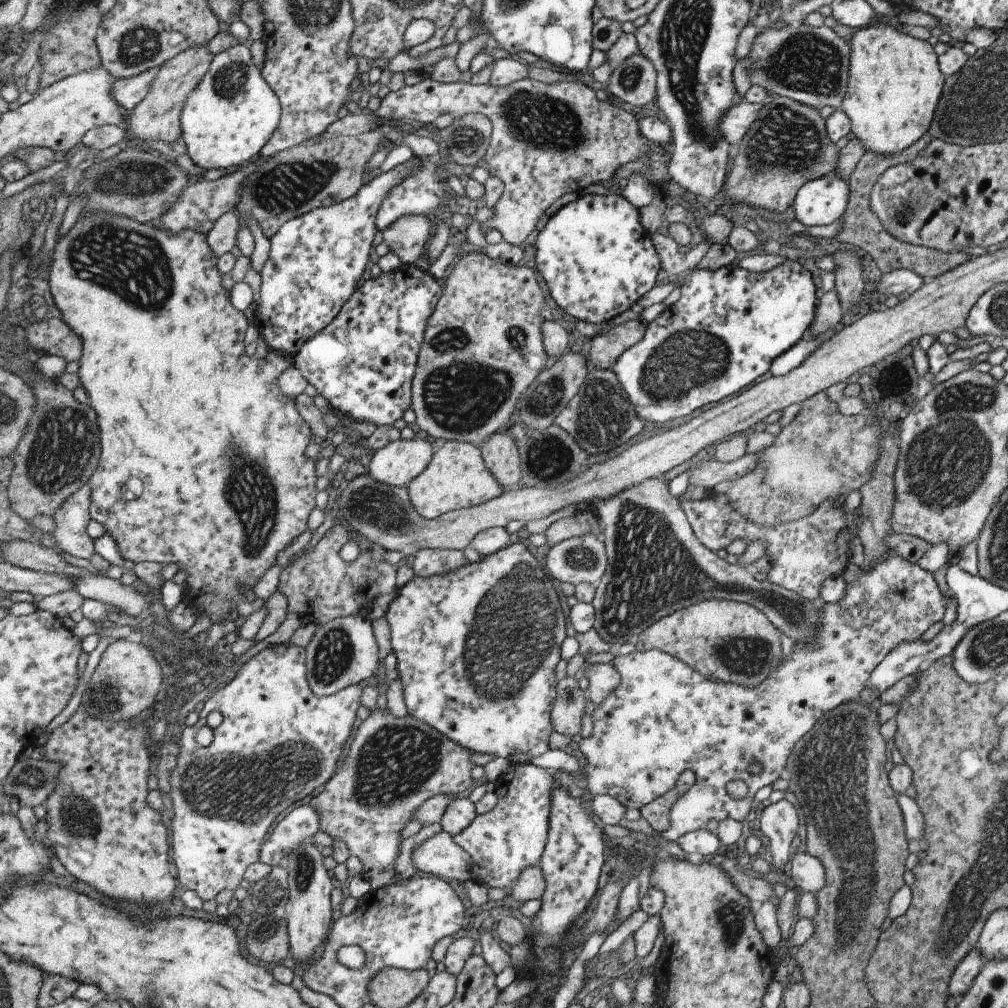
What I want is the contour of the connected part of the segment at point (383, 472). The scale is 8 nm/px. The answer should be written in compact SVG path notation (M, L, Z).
M418 432L414 440L398 438L372 453L368 476L380 484L407 488L430 464L434 454L433 440Z

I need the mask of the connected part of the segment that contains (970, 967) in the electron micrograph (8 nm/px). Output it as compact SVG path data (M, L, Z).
M974 947L970 949L952 973L950 982L948 983L949 994L959 1000L961 994L964 994L966 989L972 986L982 965L983 954L979 951L979 948Z

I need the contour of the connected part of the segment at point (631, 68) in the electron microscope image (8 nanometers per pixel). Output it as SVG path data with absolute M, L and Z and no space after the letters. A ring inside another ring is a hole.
M636 52L622 64L613 67L612 75L606 84L610 93L630 106L646 106L656 98L656 78L658 72L654 64Z

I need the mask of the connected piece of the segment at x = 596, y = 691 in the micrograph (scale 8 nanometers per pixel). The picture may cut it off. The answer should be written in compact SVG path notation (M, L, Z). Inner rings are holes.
M585 664L586 678L590 683L588 695L592 706L600 706L608 694L618 690L620 684L620 674L613 665L609 664Z

